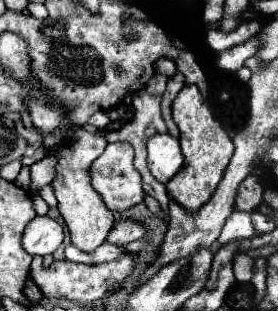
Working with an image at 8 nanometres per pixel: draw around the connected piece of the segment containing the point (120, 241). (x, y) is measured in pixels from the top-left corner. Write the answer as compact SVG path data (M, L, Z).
M117 219L113 223L113 229L109 231L105 243L111 243L111 245L117 245L119 249L123 249L123 245L141 239L145 233L147 233L147 227L143 223L133 221L133 219Z

